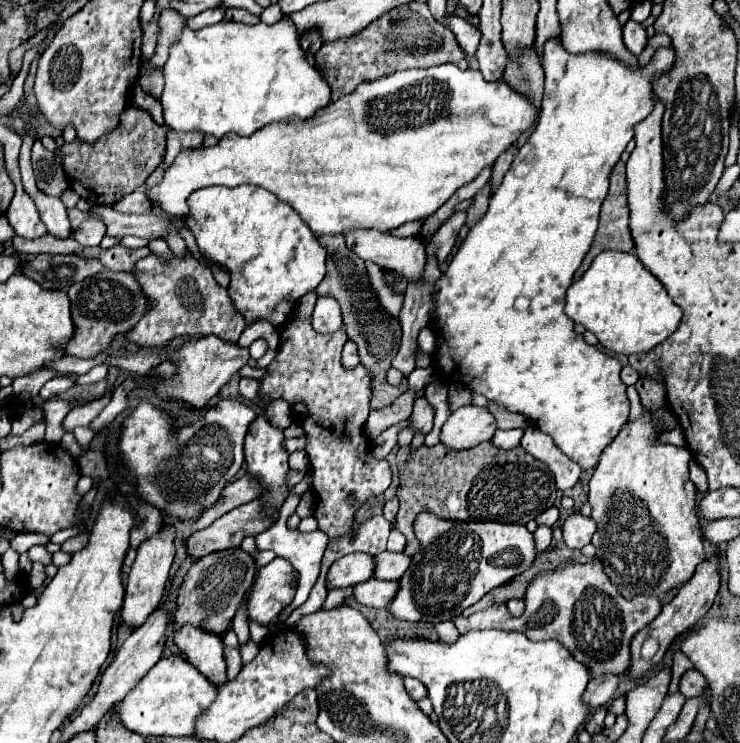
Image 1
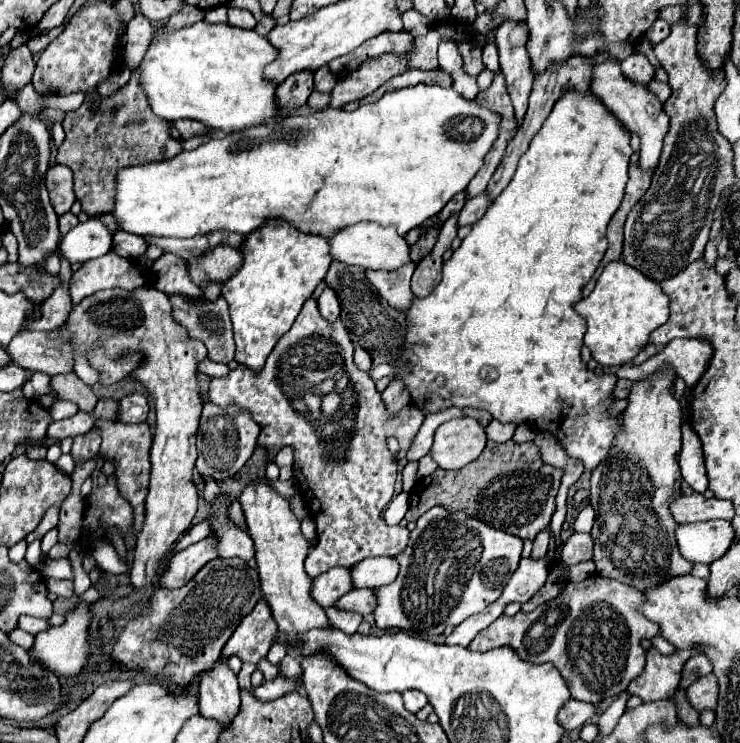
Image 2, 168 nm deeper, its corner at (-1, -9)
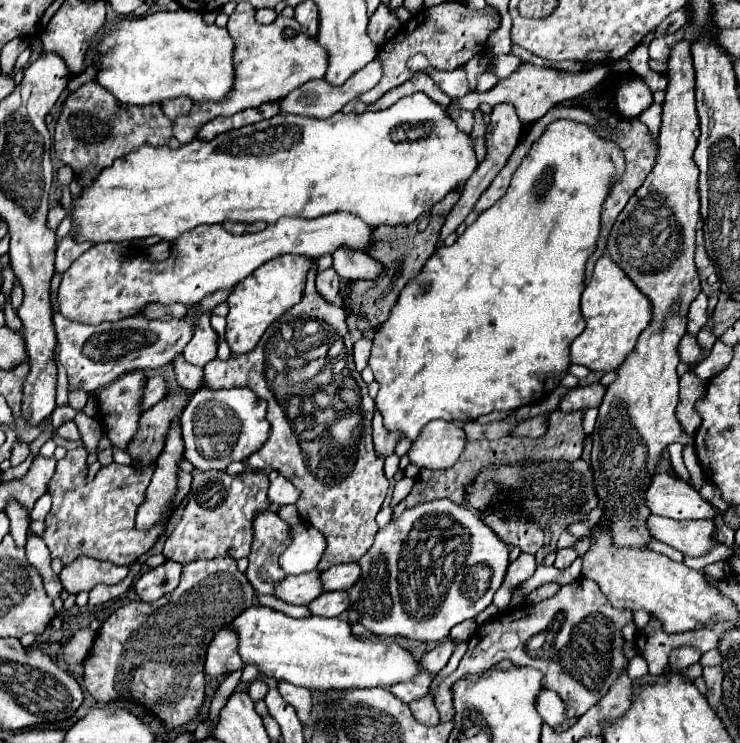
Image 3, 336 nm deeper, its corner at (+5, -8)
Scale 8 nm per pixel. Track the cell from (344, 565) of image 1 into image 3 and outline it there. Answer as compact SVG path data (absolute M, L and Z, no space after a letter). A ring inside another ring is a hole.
M317 571L303 575L287 575L275 587L275 597L291 605L309 605L315 597L323 593L321 579Z

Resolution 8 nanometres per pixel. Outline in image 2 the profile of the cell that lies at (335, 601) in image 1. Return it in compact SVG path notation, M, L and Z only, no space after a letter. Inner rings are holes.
M329 606L325 612L327 612L327 618L329 618L331 626L335 626L335 628L345 628L345 626L351 626L353 622L357 622L357 614L341 612L335 606Z

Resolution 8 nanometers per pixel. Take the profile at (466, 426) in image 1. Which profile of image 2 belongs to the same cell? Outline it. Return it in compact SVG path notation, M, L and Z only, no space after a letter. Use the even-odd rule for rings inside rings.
M457 418L443 422L435 432L431 448L433 460L443 470L459 470L475 460L487 444L485 428L475 418Z

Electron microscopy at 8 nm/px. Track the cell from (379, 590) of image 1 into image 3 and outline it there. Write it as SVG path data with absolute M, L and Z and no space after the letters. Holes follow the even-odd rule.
M347 591L321 593L307 607L309 607L311 615L319 615L319 617L341 617L347 611L347 607L349 607L349 595L347 595Z

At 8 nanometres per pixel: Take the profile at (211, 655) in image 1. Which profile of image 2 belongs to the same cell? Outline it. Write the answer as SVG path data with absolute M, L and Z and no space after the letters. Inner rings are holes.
M225 660L215 662L209 672L199 674L199 712L223 724L231 724L239 712L239 684Z

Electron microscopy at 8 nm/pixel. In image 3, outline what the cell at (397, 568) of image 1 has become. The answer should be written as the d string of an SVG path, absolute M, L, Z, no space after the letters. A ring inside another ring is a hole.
M345 563L345 565L333 565L327 571L321 571L321 583L323 591L341 591L337 587L353 587L353 583L359 579L361 569L357 563Z

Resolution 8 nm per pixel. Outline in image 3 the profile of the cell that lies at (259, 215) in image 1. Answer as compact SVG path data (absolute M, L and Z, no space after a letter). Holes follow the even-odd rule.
M283 255L267 261L259 269L255 269L249 277L235 285L235 291L229 295L229 315L227 315L227 343L231 353L243 355L255 349L265 329L277 321L281 313L291 309L301 301L301 293L305 287L305 275L311 267L311 259L303 255Z

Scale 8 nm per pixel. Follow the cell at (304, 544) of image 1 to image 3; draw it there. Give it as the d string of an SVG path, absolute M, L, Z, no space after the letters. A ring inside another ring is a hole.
M193 469L193 483L187 495L183 517L171 531L163 547L165 559L189 563L193 559L213 559L229 555L239 561L249 555L253 541L253 519L257 517L257 513L267 511L271 505L267 497L269 475L267 471L247 471L243 489L235 489L233 481L235 477L227 471Z

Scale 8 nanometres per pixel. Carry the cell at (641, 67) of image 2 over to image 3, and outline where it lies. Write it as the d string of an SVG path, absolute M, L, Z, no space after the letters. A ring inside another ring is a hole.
M641 77L623 81L621 89L617 89L617 109L625 117L639 117L651 103L653 95Z

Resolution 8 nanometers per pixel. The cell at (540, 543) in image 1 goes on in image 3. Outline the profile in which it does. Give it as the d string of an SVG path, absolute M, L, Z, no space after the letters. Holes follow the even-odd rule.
M451 639L439 643L433 651L429 651L421 657L421 667L425 671L429 671L431 675L437 675L437 671L441 671L449 663L453 647L455 647L455 641L451 641Z

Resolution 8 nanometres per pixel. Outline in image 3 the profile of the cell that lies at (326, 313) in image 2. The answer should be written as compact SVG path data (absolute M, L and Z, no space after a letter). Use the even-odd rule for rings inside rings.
M333 267L321 271L317 275L317 289L319 293L327 299L327 301L335 301L339 297L339 289L341 289L341 277L337 275L337 271Z

